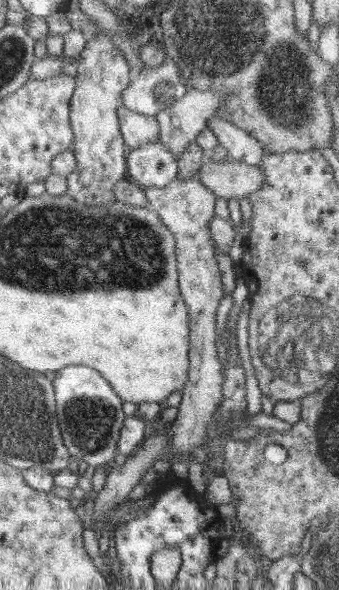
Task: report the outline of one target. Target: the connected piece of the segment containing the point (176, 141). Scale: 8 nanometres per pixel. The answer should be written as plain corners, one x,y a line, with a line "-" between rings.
189,86
186,94
177,100
174,106
156,114
160,125
160,141
164,141
164,145
168,145
174,157
178,158
206,128
208,119
217,115
220,105
224,105
224,94
218,94
216,90
200,90

